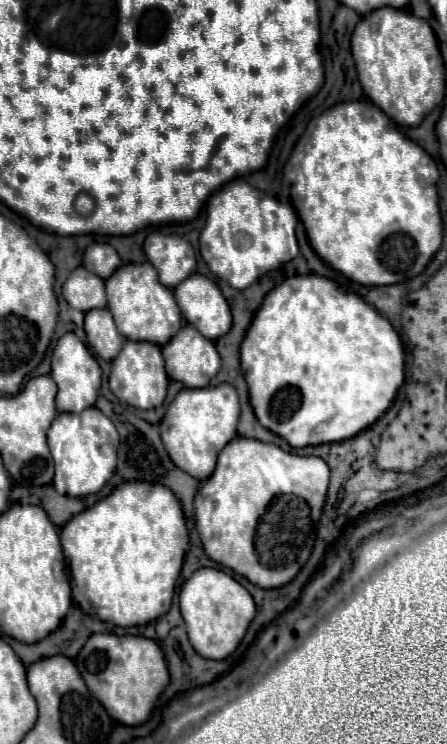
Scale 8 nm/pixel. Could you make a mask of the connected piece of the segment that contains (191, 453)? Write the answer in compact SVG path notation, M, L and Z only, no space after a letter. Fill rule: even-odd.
M229 383L203 389L181 389L159 425L163 445L171 461L199 481L209 479L209 475L215 471L221 449L237 437L239 415L239 395Z

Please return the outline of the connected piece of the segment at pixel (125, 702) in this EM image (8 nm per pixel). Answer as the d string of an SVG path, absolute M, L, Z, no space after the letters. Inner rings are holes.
M95 633L87 639L83 649L75 657L75 663L83 675L89 691L93 691L93 697L101 699L105 711L109 711L109 715L113 715L113 719L121 721L123 725L131 725L131 727L141 725L149 719L157 697L169 685L169 669L167 669L163 651L159 649L159 645L153 639L147 639L147 637L133 637L133 635L117 637L113 633Z

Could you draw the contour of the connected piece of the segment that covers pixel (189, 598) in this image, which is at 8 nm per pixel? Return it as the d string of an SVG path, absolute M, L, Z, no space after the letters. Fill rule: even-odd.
M203 567L195 571L181 587L179 607L187 625L187 635L195 651L205 659L225 659L243 639L255 617L255 601L249 591L221 569Z

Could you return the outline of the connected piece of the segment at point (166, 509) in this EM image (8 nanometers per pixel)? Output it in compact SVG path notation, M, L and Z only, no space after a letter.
M125 481L111 495L97 501L87 511L77 513L60 529L59 536L69 566L72 599L87 615L95 617L97 613L101 621L133 627L147 625L169 611L175 581L189 545L181 503L169 487L147 481Z

